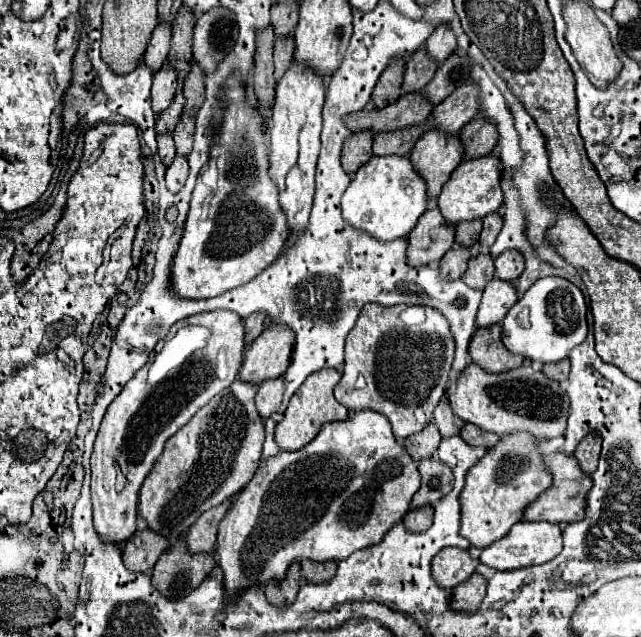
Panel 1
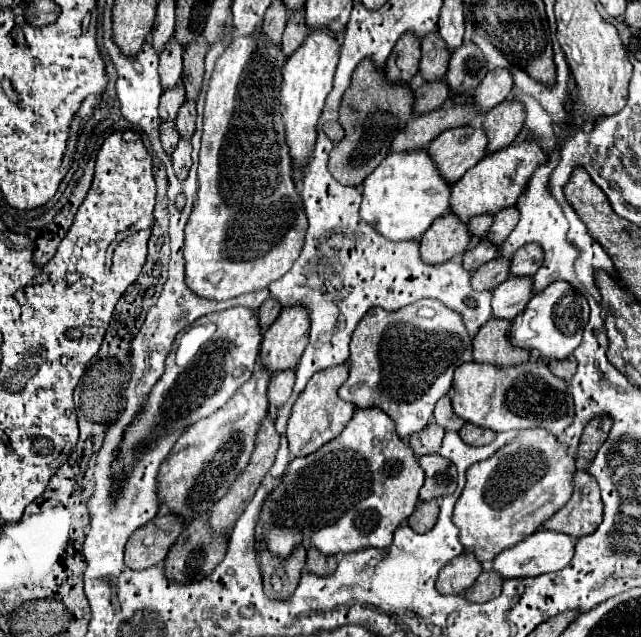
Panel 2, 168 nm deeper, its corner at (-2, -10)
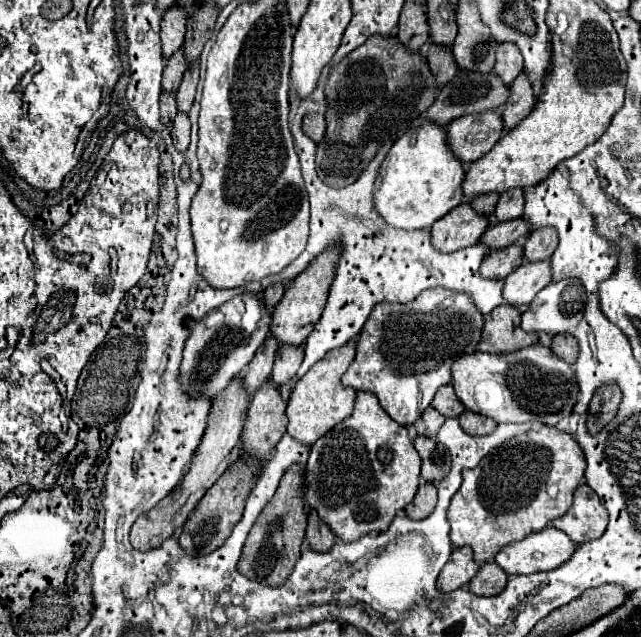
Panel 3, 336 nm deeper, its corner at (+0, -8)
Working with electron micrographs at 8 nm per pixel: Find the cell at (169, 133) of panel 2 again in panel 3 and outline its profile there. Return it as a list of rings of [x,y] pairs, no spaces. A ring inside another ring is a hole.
[[[161,93],[161,121],[163,123],[171,123],[171,119],[177,115],[177,103],[175,103],[175,95],[171,93]]]

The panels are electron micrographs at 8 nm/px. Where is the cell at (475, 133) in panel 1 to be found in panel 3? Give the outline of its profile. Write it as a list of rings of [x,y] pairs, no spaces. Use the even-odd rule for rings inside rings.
[[[521,73],[513,85],[511,85],[511,95],[509,101],[503,105],[503,121],[505,121],[505,129],[513,129],[519,121],[523,121],[535,105],[535,95],[531,89],[531,83],[527,79],[525,73]]]

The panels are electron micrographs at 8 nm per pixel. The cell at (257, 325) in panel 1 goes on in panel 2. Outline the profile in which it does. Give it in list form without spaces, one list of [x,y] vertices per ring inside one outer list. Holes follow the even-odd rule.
[[[267,299],[267,303],[263,303],[263,307],[257,311],[261,331],[267,331],[269,325],[277,319],[279,313],[281,313],[281,305],[277,301],[273,301],[273,299]]]

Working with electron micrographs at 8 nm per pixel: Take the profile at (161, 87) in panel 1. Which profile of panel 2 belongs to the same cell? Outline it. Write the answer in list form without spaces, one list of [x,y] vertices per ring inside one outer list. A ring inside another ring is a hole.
[[[171,39],[171,43],[161,51],[159,55],[159,77],[161,77],[161,89],[173,89],[181,83],[183,73],[183,47]]]

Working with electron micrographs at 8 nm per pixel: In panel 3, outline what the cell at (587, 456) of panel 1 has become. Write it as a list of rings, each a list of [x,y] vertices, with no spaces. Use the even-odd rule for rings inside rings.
[[[615,383],[603,385],[595,391],[587,413],[587,429],[591,435],[597,435],[605,427],[605,423],[609,423],[615,417],[621,397],[621,389]]]

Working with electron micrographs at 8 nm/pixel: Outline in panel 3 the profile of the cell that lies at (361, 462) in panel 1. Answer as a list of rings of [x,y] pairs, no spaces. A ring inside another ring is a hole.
[[[359,391],[351,417],[311,445],[305,503],[317,509],[339,539],[355,541],[373,531],[385,531],[397,509],[405,509],[413,501],[419,487],[419,469],[421,461],[407,429],[383,411],[375,395]]]

